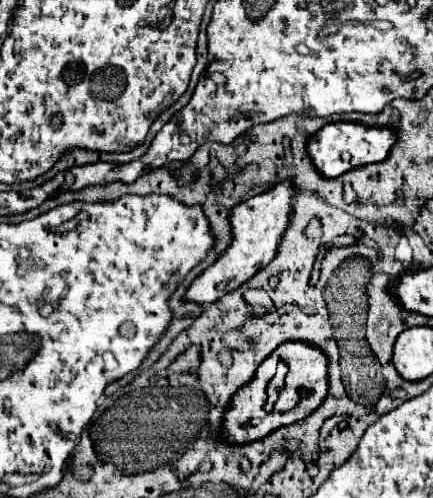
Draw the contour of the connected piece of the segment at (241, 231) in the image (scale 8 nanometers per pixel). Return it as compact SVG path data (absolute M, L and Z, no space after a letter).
M284 180L284 182L276 184L272 190L266 190L262 194L234 206L230 210L230 222L232 222L232 234L234 234L230 248L192 282L192 286L186 292L186 300L194 300L198 304L216 302L222 296L226 296L228 292L238 290L238 286L248 282L260 268L268 266L274 260L278 246L292 220L294 196L296 196L296 188L294 188L292 180Z

